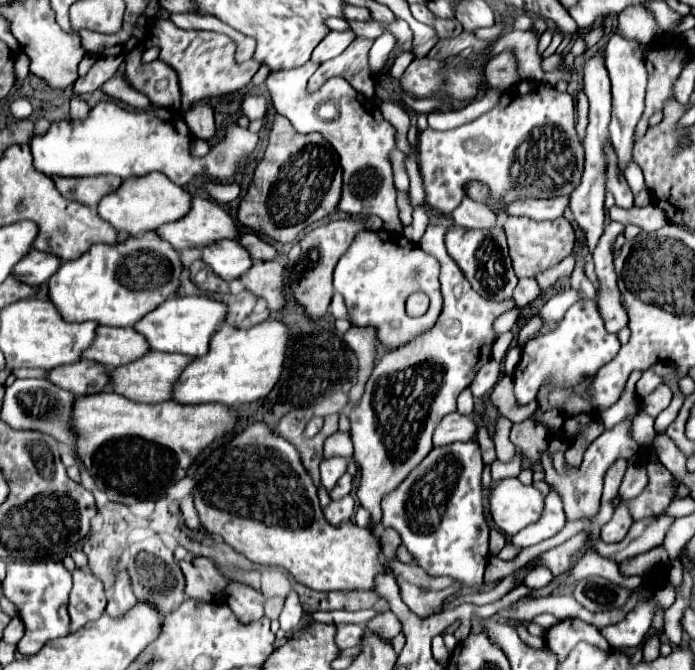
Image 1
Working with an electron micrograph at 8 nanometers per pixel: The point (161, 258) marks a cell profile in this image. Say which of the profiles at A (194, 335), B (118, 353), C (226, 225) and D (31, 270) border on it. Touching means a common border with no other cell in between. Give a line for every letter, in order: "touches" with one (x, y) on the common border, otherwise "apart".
A: touches (153, 309)
B: touches (115, 326)
C: touches (164, 240)
D: touches (55, 272)

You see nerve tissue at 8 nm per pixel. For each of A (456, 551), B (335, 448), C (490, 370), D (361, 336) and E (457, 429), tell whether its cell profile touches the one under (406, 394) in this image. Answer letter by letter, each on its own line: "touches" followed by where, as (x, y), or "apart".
A: touches (399, 485)
B: touches (352, 443)
C: touches (477, 370)
D: touches (367, 380)
E: touches (437, 424)

